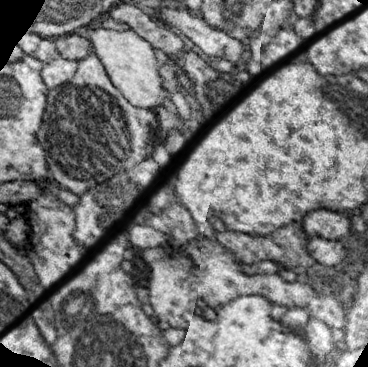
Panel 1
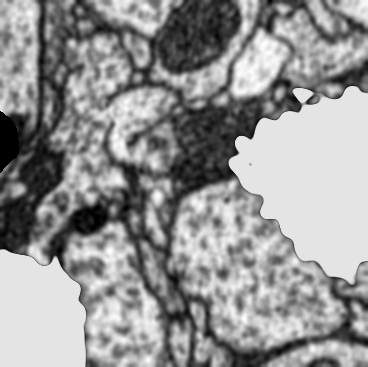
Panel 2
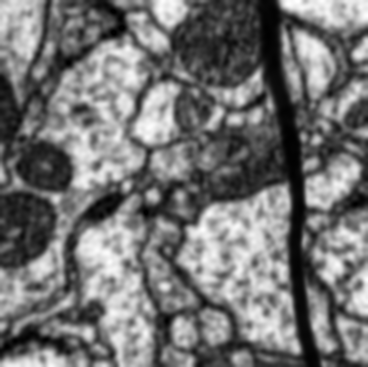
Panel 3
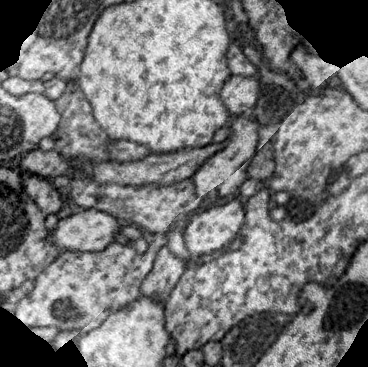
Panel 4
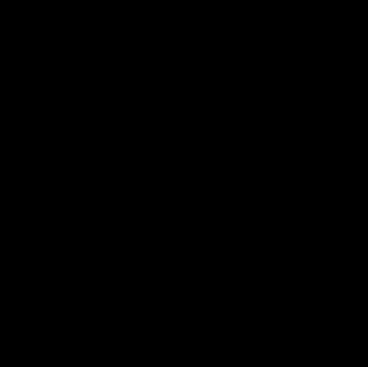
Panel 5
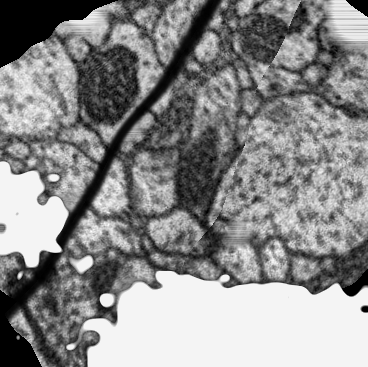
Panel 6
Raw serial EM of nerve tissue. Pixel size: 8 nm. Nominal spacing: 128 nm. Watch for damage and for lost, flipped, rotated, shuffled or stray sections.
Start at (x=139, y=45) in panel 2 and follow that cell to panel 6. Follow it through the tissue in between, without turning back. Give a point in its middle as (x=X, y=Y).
(x=89, y=141)

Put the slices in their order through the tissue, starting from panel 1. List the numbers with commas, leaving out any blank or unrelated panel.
1, 3, 2, 6, 4

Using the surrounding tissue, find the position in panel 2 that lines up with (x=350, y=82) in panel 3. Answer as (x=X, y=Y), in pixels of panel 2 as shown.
(x=367, y=66)

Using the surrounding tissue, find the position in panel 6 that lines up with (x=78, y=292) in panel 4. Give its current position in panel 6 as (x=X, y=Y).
(x=121, y=86)

